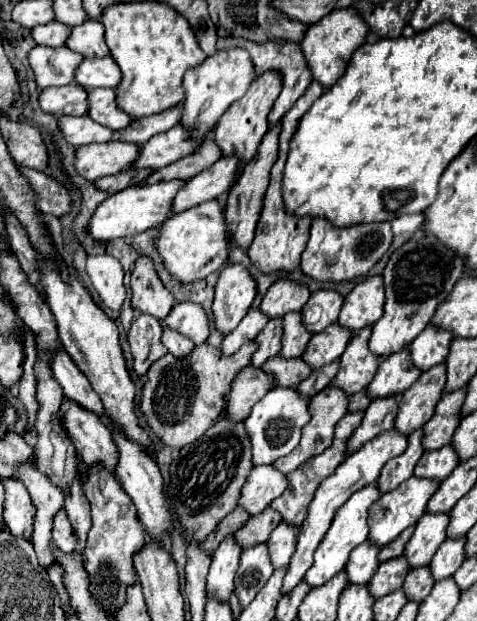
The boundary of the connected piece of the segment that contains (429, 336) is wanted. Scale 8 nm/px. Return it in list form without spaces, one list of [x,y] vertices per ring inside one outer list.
[[[425,328],[417,336],[417,340],[413,340],[413,344],[409,346],[413,364],[421,370],[429,370],[431,366],[443,362],[449,352],[451,340],[453,336],[449,336],[449,332],[437,332],[437,328]]]

